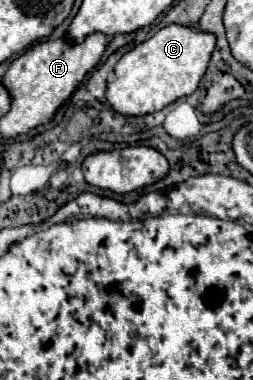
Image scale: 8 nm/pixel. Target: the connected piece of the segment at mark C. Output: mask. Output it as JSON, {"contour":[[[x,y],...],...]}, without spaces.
{"contour":[[[168,24],[160,28],[152,38],[120,58],[114,70],[116,78],[106,90],[108,102],[124,116],[140,116],[162,110],[174,100],[192,94],[208,68],[214,44],[214,36],[210,36],[210,32],[198,32],[196,26]]]}

